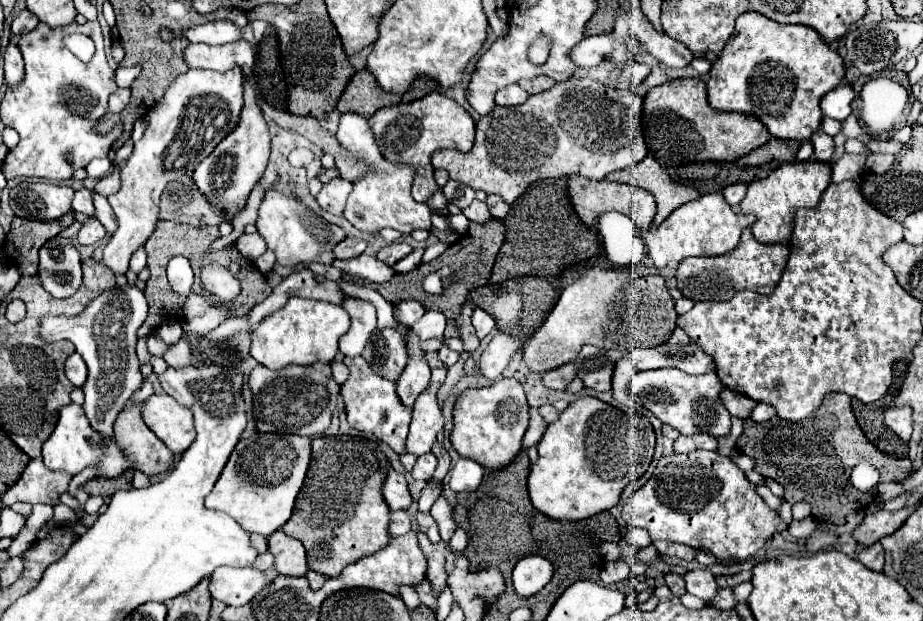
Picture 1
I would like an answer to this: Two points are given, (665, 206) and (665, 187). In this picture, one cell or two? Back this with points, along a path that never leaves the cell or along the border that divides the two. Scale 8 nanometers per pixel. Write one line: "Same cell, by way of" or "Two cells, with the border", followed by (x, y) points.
Same cell, by way of (666, 197)

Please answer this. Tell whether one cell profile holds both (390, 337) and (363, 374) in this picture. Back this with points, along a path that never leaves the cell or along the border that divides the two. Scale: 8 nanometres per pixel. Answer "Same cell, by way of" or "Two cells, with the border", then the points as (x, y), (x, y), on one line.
Two cells, with the border (361, 356), (370, 365), (372, 365), (372, 368), (376, 371), (376, 373), (380, 373), (382, 377), (385, 377), (387, 380), (392, 380), (396, 383)

